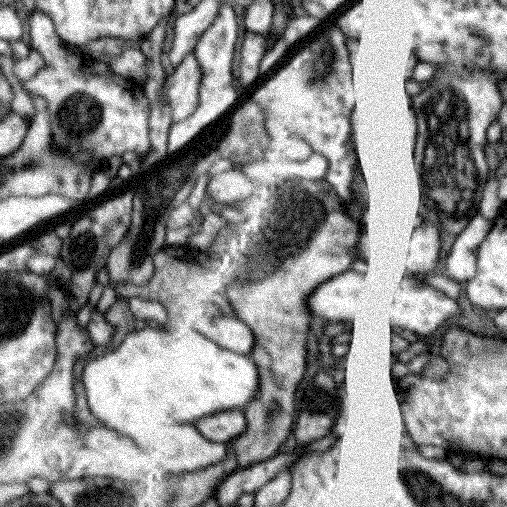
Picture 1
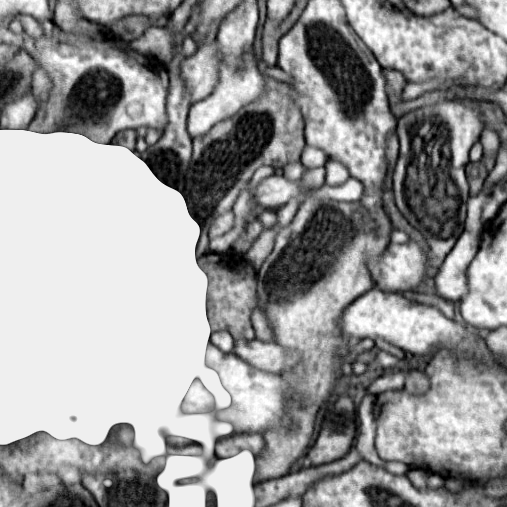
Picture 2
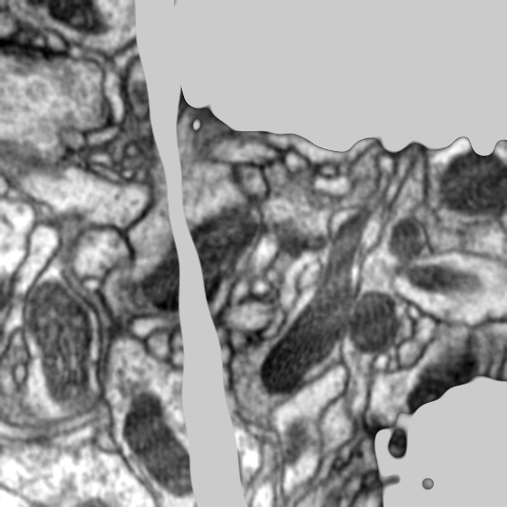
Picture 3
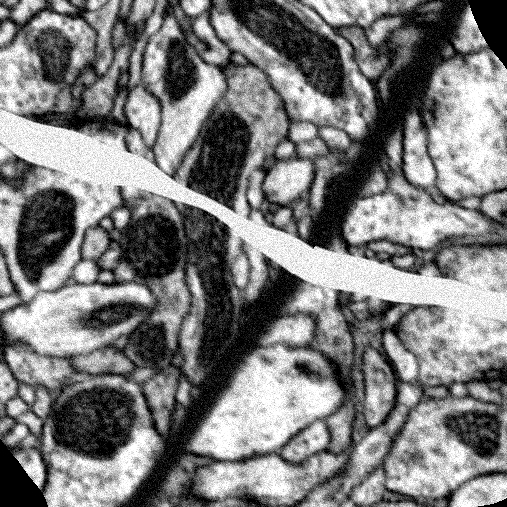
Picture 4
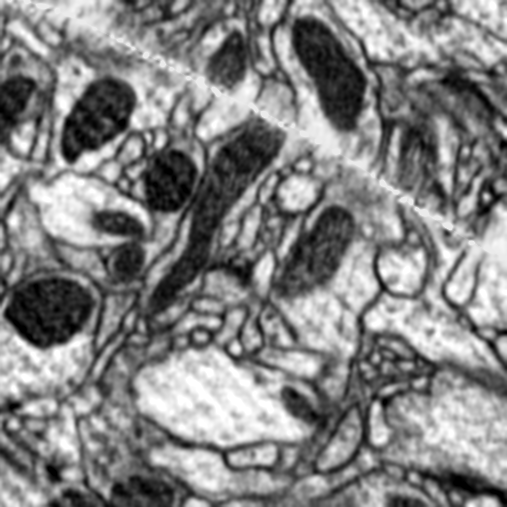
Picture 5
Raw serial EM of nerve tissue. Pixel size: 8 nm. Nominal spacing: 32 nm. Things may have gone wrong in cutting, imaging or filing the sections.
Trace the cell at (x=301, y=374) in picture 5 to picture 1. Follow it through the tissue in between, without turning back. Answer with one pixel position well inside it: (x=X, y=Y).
(x=232, y=334)

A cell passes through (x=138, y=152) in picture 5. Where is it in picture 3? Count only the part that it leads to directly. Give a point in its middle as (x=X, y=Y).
(x=406, y=353)

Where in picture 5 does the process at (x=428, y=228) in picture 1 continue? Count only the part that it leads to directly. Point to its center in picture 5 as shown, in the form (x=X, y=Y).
(x=402, y=270)

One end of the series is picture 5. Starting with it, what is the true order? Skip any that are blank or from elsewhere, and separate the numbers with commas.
5, 4, 3, 2, 1

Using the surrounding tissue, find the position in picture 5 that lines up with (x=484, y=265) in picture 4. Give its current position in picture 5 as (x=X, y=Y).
(x=472, y=396)

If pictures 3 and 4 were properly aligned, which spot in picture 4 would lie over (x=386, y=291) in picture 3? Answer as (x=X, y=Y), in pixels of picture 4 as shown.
(x=151, y=281)

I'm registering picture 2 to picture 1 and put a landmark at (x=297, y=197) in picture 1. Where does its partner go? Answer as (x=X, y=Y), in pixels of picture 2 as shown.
(x=332, y=220)

